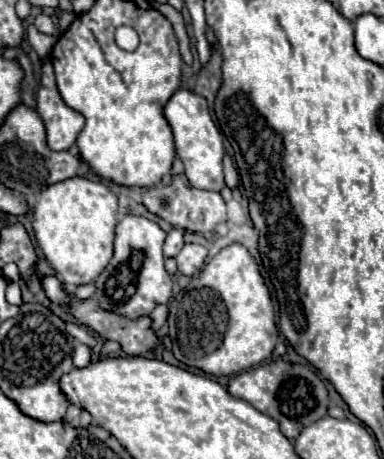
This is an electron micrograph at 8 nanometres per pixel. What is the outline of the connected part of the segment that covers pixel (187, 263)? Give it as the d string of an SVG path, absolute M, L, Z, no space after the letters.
M186 244L180 254L176 256L176 262L178 262L178 270L186 276L194 276L202 270L204 262L206 262L206 256L208 256L208 250L200 244Z

